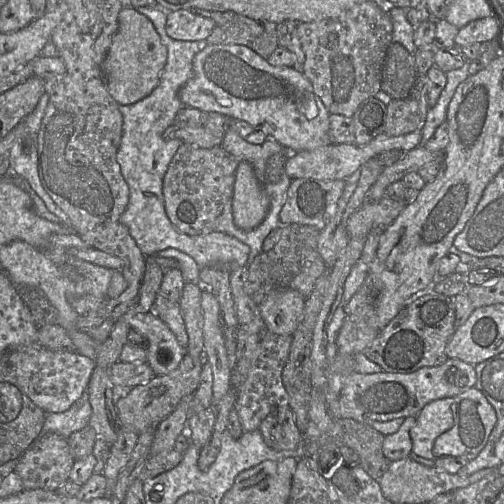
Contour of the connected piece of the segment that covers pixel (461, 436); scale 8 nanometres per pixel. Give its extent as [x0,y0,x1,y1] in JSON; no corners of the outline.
[410,387,497,461]

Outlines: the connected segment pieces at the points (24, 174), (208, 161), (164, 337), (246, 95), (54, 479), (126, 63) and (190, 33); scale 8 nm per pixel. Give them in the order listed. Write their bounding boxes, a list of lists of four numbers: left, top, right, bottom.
[[10,93,69,227],[163,143,239,236],[120,313,186,375],[179,44,330,151],[15,433,74,491],[102,7,168,105],[165,9,215,41]]

